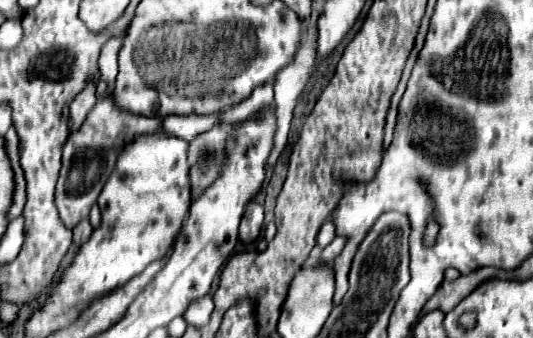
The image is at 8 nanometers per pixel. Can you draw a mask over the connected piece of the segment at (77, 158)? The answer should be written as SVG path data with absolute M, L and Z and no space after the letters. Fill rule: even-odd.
M110 97L98 99L94 109L88 113L86 123L82 123L80 129L72 133L72 137L66 143L66 149L62 153L62 169L60 169L60 177L56 183L54 203L56 203L62 223L68 229L72 229L84 217L88 217L90 207L96 203L108 175L114 169L118 151L122 149L122 145L126 145L126 141L134 139L136 135L152 133L158 129L160 129L158 117L144 117L144 115L120 111L112 103ZM84 209L86 209L86 213L84 213Z

